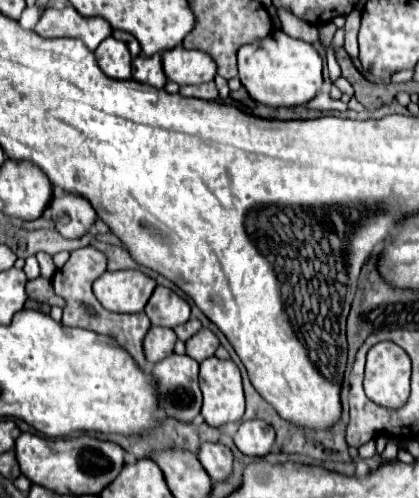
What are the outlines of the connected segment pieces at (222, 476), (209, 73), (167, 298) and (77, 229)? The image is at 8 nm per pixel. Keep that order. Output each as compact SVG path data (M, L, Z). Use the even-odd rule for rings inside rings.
M204 444L204 448L200 448L198 460L202 462L212 482L224 482L232 474L234 454L224 444Z
M176 46L162 54L162 66L168 80L184 86L184 84L204 84L214 80L216 62L212 56L200 50L186 50L184 46Z
M156 286L144 310L154 326L174 328L190 318L190 304L166 286Z
M72 194L54 198L50 202L50 210L52 210L52 220L56 230L70 240L82 238L98 218L94 208L88 204L88 200Z

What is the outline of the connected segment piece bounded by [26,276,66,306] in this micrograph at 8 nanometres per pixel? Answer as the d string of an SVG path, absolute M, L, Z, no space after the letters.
M36 278L36 280L30 280L26 284L26 292L32 300L38 300L38 302L46 302L50 306L64 306L66 300L60 298L58 294L54 294L54 288L52 288L52 282L48 278Z

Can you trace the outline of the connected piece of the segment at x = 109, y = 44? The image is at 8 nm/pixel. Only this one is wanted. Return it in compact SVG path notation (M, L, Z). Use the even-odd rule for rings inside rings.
M110 36L104 42L100 42L100 46L96 48L94 54L96 54L98 66L102 68L102 72L106 76L116 78L116 80L128 80L130 78L132 56L130 56L130 50L126 48L124 42Z

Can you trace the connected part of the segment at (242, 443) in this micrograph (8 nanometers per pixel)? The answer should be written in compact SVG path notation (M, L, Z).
M246 420L234 434L234 444L246 456L266 456L274 444L272 426L262 420Z

